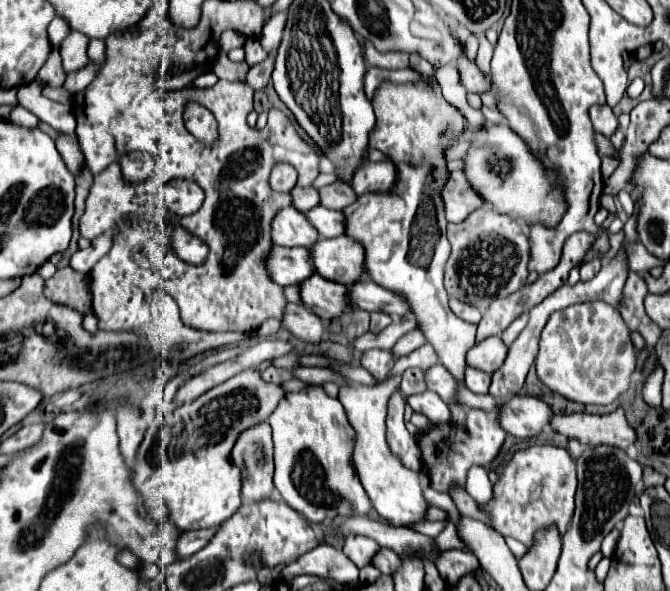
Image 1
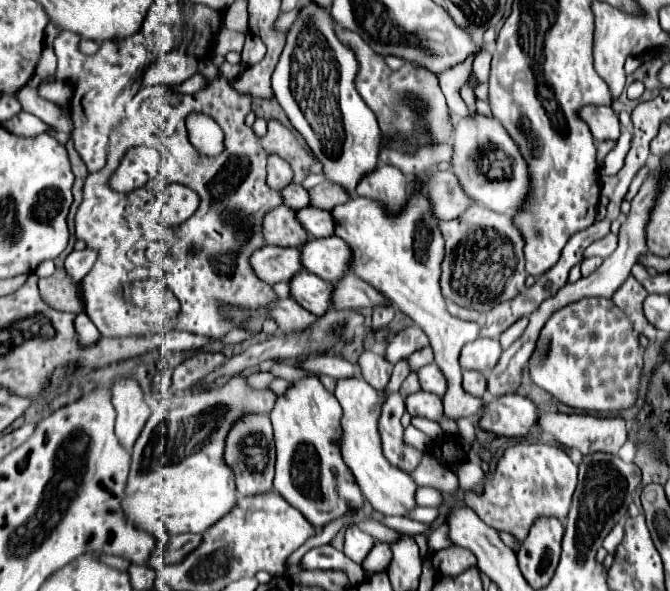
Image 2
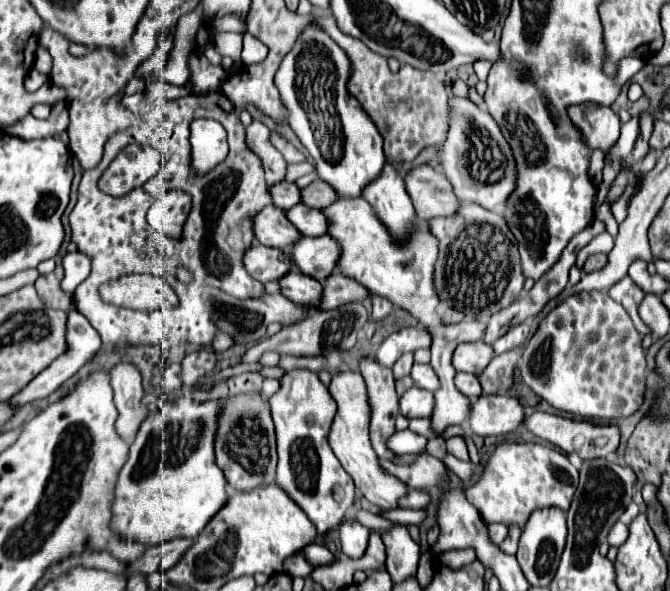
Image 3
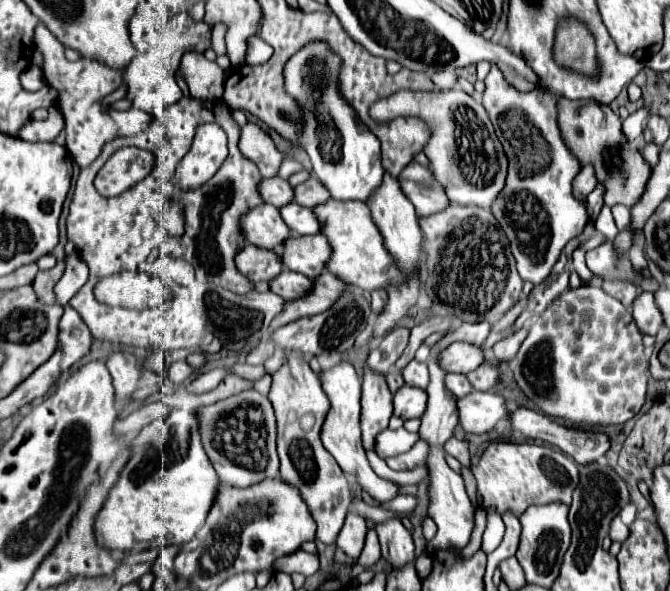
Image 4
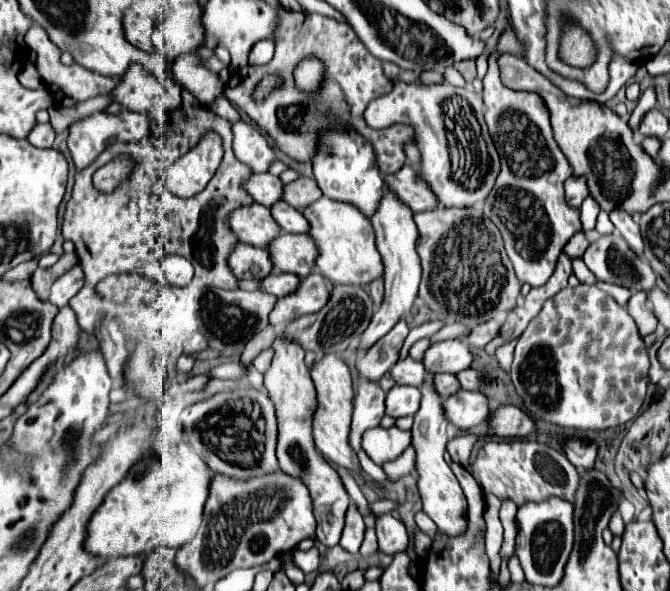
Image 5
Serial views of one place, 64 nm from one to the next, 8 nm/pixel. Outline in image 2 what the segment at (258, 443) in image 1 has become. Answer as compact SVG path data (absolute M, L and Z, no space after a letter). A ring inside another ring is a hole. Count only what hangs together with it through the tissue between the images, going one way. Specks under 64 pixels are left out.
M244 414L232 424L226 436L224 462L234 472L238 498L272 490L276 454L274 454L274 436L272 436L272 424L270 424L268 414Z

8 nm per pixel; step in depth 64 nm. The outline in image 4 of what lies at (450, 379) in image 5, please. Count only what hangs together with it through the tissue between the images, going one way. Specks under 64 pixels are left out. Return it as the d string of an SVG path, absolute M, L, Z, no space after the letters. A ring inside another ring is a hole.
M446 374L444 376L444 386L454 396L462 396L462 394L470 394L472 392L464 374Z

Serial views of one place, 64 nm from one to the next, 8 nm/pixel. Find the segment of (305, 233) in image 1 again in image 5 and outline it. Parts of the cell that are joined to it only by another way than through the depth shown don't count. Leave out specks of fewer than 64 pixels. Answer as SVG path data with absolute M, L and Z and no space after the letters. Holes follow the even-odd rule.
M248 204L230 212L228 226L236 234L238 242L256 248L266 248L266 242L280 234L280 230L274 226L274 220L270 218L270 210L258 204Z

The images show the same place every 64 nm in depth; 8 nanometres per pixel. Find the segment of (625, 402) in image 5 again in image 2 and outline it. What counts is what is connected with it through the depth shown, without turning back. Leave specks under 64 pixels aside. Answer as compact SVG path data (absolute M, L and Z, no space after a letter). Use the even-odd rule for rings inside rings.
M582 298L548 318L526 370L530 380L560 404L608 414L628 410L636 404L642 352L632 322L610 298Z

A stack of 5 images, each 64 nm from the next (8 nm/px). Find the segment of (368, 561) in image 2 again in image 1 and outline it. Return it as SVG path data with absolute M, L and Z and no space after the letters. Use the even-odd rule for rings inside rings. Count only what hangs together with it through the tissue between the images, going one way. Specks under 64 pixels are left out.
M380 548L376 554L374 554L374 558L372 558L372 562L370 562L374 568L378 568L382 574L394 574L394 570L400 566L400 558L396 556L396 552L394 550L390 550L390 548Z

